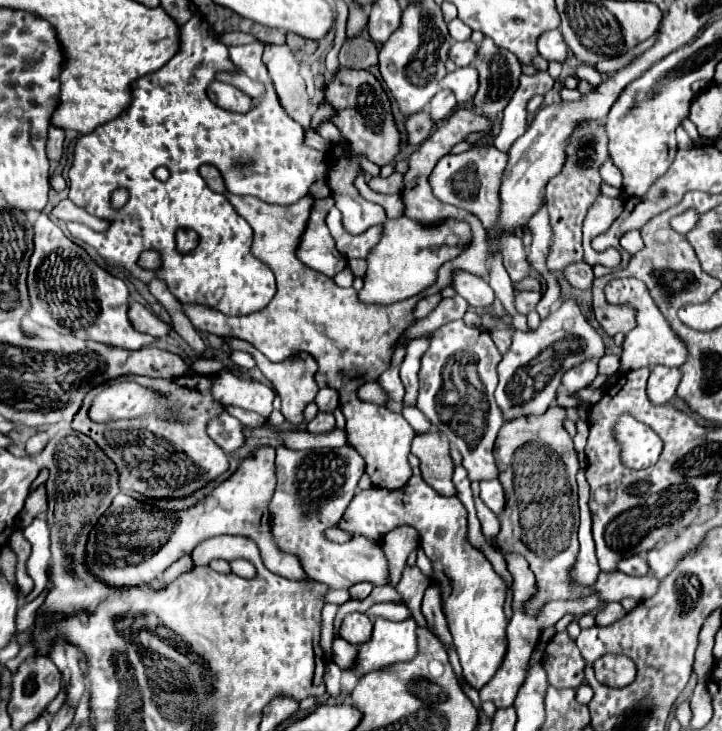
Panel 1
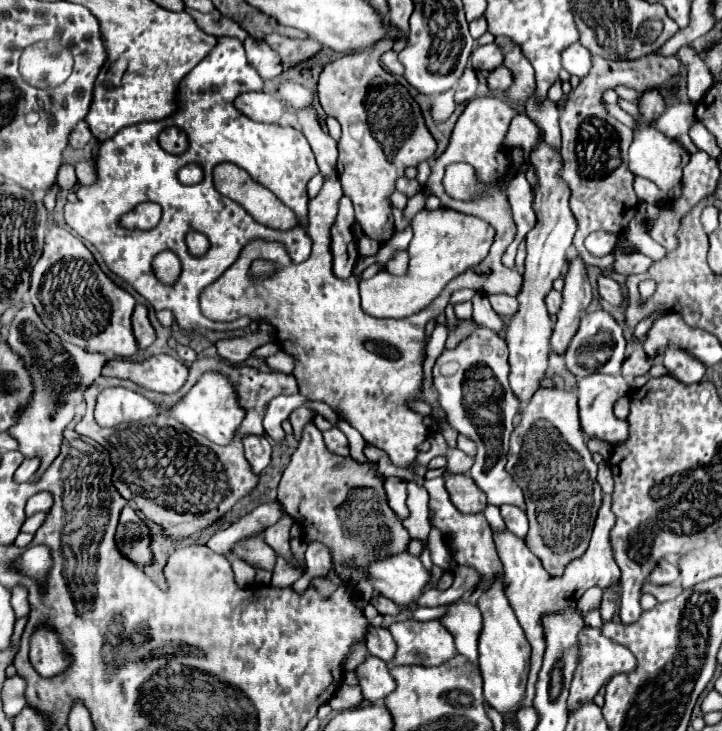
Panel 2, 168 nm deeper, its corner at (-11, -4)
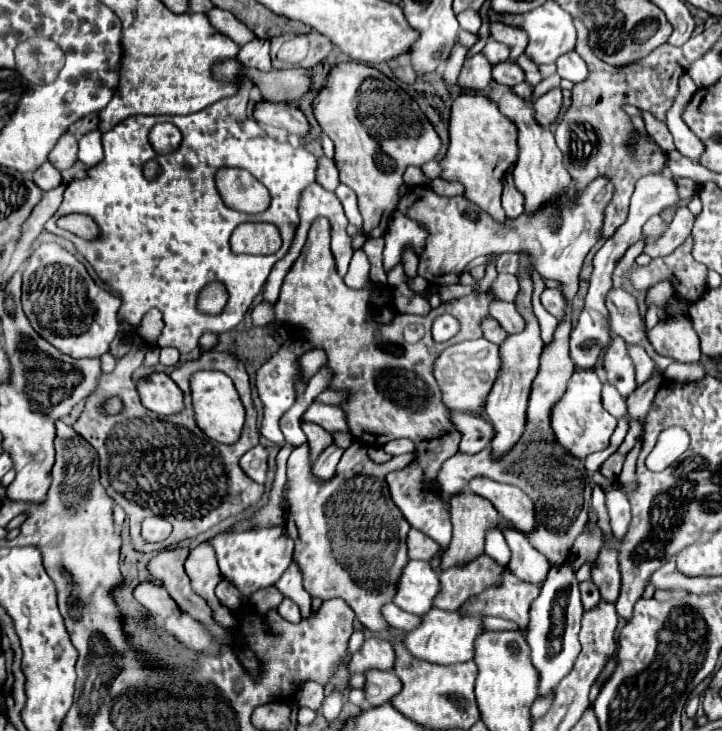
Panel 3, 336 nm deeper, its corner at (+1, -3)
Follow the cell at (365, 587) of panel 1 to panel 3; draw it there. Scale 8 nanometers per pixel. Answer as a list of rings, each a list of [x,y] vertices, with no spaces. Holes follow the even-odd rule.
[[[394,603],[384,605],[382,613],[384,613],[386,621],[388,621],[392,627],[402,629],[402,631],[406,631],[406,633],[408,633],[408,631],[412,631],[412,629],[416,629],[416,627],[420,625],[420,617],[418,617],[418,615],[406,613],[406,611],[402,611],[400,607],[396,607]]]

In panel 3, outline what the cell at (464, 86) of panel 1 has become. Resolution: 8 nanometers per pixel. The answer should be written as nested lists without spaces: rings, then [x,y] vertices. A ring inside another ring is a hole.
[[[504,61],[504,63],[498,63],[494,65],[494,71],[492,71],[492,79],[502,83],[502,85],[518,85],[524,81],[524,71],[522,67],[516,63],[516,61]]]

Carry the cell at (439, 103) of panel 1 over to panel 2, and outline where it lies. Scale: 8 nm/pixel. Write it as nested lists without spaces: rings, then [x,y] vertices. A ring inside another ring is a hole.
[[[466,68],[458,86],[456,86],[456,94],[454,94],[454,100],[456,104],[462,104],[462,102],[468,102],[470,98],[476,96],[476,90],[478,90],[478,76],[472,68]]]

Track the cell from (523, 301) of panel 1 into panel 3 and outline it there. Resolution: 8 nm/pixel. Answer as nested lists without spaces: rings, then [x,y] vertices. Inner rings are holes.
[[[546,289],[542,293],[542,305],[548,313],[552,313],[558,321],[562,321],[566,317],[566,313],[570,311],[568,301],[564,299],[564,293],[560,289]]]

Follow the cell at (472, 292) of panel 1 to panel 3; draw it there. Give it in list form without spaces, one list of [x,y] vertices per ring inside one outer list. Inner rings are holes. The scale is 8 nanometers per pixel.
[[[494,301],[490,305],[490,315],[508,331],[508,333],[520,333],[524,331],[526,323],[524,317],[518,313],[514,303],[506,303],[506,301]]]

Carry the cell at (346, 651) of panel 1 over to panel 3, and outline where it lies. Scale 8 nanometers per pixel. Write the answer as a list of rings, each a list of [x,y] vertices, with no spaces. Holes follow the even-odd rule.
[[[368,671],[366,673],[366,701],[372,707],[390,703],[392,697],[402,689],[400,679],[390,671]]]

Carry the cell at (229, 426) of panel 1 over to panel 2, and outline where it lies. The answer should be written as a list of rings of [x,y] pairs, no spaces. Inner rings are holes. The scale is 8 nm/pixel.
[[[244,436],[242,438],[242,446],[244,446],[244,456],[250,462],[254,474],[260,474],[268,464],[270,464],[270,454],[272,454],[272,446],[268,442],[266,436]]]

